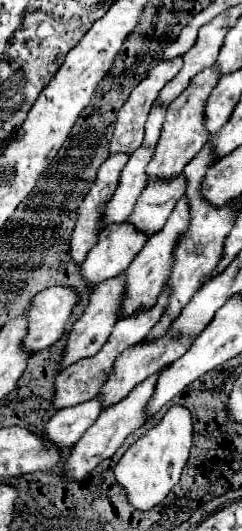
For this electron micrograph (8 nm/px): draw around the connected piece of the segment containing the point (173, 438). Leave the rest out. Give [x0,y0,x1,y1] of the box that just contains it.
[114,404,192,510]

